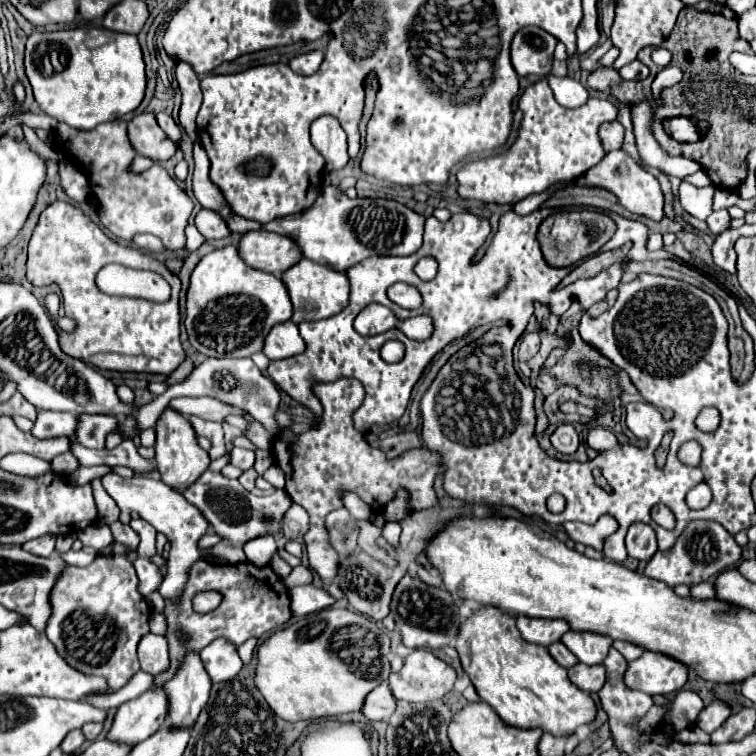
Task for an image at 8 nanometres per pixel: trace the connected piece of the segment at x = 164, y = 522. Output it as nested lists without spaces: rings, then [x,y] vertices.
[[[110,472],[110,474],[102,476],[102,486],[114,498],[114,502],[118,504],[120,510],[138,512],[158,532],[166,534],[166,538],[170,542],[168,572],[166,572],[164,582],[162,582],[158,592],[168,600],[176,600],[182,594],[182,590],[188,582],[188,570],[202,556],[200,548],[198,548],[198,540],[208,532],[208,528],[210,528],[208,520],[178,490],[174,490],[174,488],[170,488],[164,482],[158,482],[158,480],[150,480],[150,478],[144,478],[144,476],[122,478],[122,476],[114,476],[114,472]]]

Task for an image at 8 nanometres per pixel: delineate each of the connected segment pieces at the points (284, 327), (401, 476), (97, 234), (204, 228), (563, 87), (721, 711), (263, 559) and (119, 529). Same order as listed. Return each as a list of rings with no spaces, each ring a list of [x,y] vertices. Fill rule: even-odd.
[[[282,322],[270,330],[262,352],[266,356],[296,356],[304,350],[306,344],[298,332],[298,326],[294,322]]]
[[[342,378],[332,384],[318,384],[316,390],[318,398],[322,398],[324,416],[322,424],[304,434],[290,434],[286,428],[280,430],[276,442],[288,442],[290,450],[290,470],[286,470],[286,488],[288,496],[300,504],[310,516],[310,528],[304,534],[306,552],[310,558],[310,568],[328,584],[336,578],[336,562],[338,554],[332,550],[328,542],[328,532],[324,530],[324,518],[328,512],[342,508],[342,490],[356,492],[364,502],[368,502],[374,512],[382,512],[382,508],[394,498],[396,490],[406,488],[410,492],[412,510],[430,508],[436,504],[436,494],[432,482],[436,474],[442,474],[446,468],[442,466],[442,458],[438,452],[420,446],[406,450],[404,454],[396,456],[396,460],[388,460],[386,454],[378,448],[372,448],[364,436],[354,428],[352,414],[360,408],[364,400],[364,388],[360,382],[352,378]]]
[[[56,200],[50,204],[42,214],[40,220],[32,232],[30,244],[28,244],[28,280],[34,286],[48,286],[48,284],[58,284],[62,290],[64,298],[64,310],[68,318],[74,318],[78,328],[68,334],[60,330],[60,346],[66,354],[72,354],[78,360],[84,360],[100,370],[118,370],[118,372],[156,372],[156,374],[168,374],[180,366],[184,360],[184,348],[180,344],[180,278],[170,272],[162,262],[158,262],[154,256],[118,246],[112,242],[80,208],[72,206],[70,202]],[[110,264],[122,264],[128,268],[136,270],[152,270],[160,274],[170,286],[172,286],[172,296],[168,302],[150,302],[142,298],[120,298],[120,296],[108,296],[102,294],[94,282],[96,272]]]
[[[200,210],[194,218],[194,224],[206,240],[228,236],[228,228],[224,226],[224,220],[218,214],[210,214],[210,210]]]
[[[550,76],[548,78],[550,82],[550,88],[554,90],[554,98],[560,106],[564,108],[578,108],[582,106],[590,96],[588,96],[588,90],[572,80],[572,78],[558,78],[558,76]]]
[[[712,702],[710,706],[706,706],[700,712],[700,716],[696,720],[696,726],[700,726],[704,732],[712,734],[728,716],[730,716],[730,708],[724,702]]]
[[[264,535],[245,543],[243,550],[248,562],[262,567],[269,564],[277,546],[272,535]]]
[[[114,522],[114,524],[110,524],[110,528],[112,528],[112,536],[114,536],[114,540],[124,542],[124,544],[130,546],[132,550],[136,550],[136,546],[138,546],[138,534],[136,534],[128,524]]]

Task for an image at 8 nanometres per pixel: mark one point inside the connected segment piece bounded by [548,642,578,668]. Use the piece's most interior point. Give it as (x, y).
(560, 653)

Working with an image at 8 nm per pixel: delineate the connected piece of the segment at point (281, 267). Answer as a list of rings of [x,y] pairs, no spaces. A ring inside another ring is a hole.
[[[266,230],[246,232],[238,244],[238,252],[248,266],[276,276],[302,260],[300,246],[292,238]]]

